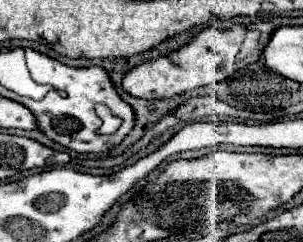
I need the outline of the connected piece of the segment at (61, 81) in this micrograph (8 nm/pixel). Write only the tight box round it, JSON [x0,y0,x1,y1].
[18,48,134,154]

